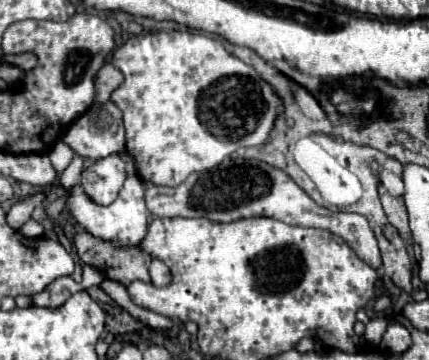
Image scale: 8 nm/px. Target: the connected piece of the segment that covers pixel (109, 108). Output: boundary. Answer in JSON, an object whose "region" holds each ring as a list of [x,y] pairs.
{"region":[[[93,104],[61,136],[81,158],[99,160],[125,148],[121,110],[113,104]]]}

